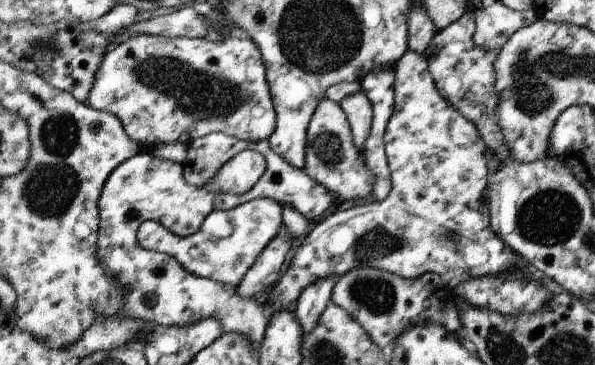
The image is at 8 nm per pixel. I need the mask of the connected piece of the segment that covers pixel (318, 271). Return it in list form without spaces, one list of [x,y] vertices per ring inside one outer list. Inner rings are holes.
[[[407,50],[403,58],[395,64],[395,72],[398,72],[398,112],[394,113],[394,120],[390,121],[390,132],[385,132],[386,135],[386,148],[385,152],[390,152],[390,166],[392,170],[392,183],[393,190],[383,201],[375,201],[372,204],[366,204],[366,206],[356,206],[348,210],[338,210],[333,214],[327,216],[323,221],[320,221],[312,230],[306,232],[304,240],[298,248],[291,260],[290,265],[284,275],[277,283],[273,284],[272,291],[269,295],[269,303],[265,305],[268,310],[268,316],[274,315],[276,311],[290,311],[294,312],[297,309],[298,299],[301,298],[302,291],[305,291],[306,287],[314,284],[315,281],[320,279],[326,279],[327,277],[333,277],[336,282],[339,276],[345,275],[349,270],[355,266],[374,266],[374,268],[382,268],[382,270],[388,270],[388,272],[394,272],[398,276],[410,276],[410,278],[418,278],[418,272],[424,274],[424,272],[438,272],[442,276],[442,280],[446,280],[446,284],[453,286],[453,289],[457,284],[466,282],[470,279],[491,277],[506,273],[518,273],[525,275],[526,278],[537,277],[542,278],[532,268],[521,268],[515,264],[516,254],[512,248],[506,246],[504,241],[491,229],[491,220],[489,205],[484,198],[486,188],[488,188],[488,176],[489,176],[489,161],[485,155],[487,152],[487,146],[485,140],[481,137],[481,133],[477,128],[477,125],[470,121],[462,114],[458,112],[453,105],[449,103],[441,95],[438,90],[436,81],[433,79],[432,73],[429,71],[429,61],[422,53]],[[372,242],[372,262],[368,260],[368,246]]]

